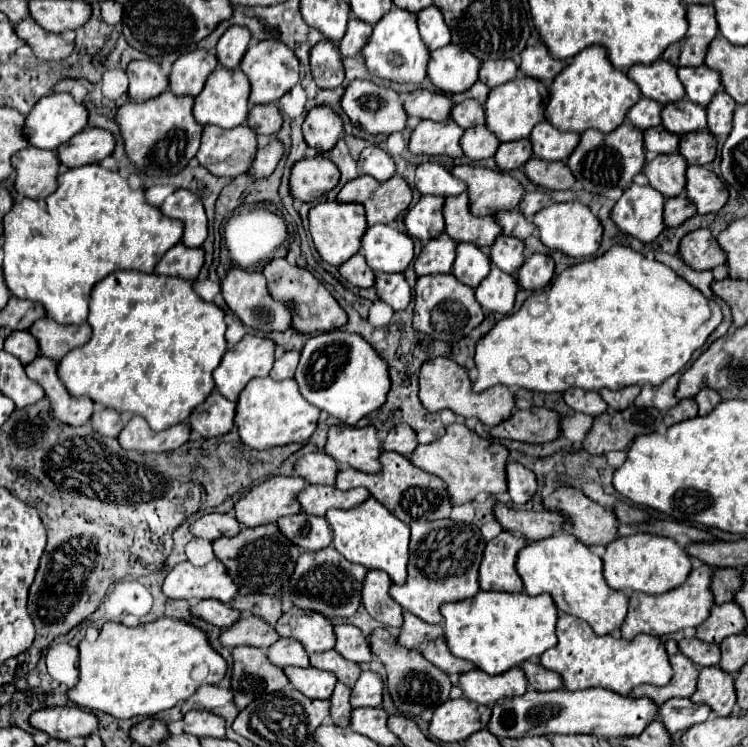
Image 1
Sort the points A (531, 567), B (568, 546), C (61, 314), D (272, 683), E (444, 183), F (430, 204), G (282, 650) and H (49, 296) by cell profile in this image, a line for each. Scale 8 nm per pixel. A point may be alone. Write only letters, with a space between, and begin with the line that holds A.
A B
C H
D
E
F
G

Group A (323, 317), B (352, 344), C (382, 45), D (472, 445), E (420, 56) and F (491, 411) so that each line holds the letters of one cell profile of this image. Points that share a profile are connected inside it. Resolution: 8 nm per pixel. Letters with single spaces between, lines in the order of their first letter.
A
B
C E
D
F

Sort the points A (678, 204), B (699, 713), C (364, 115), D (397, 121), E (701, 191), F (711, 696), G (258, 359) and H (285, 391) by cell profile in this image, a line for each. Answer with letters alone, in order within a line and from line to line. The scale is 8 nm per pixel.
A
B
C D
E
F
G
H

